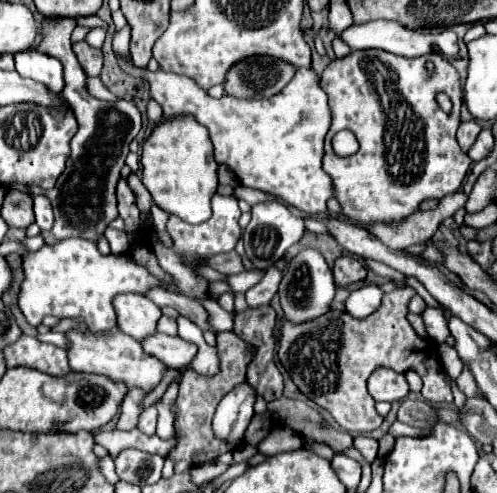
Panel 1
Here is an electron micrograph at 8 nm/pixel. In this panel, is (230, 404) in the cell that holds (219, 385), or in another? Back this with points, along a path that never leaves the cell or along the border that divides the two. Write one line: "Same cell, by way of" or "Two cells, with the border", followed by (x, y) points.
Two cells, with the border (230, 450), (227, 444), (215, 439), (211, 427), (212, 420), (220, 400), (228, 392), (233, 391), (235, 387), (247, 383)

